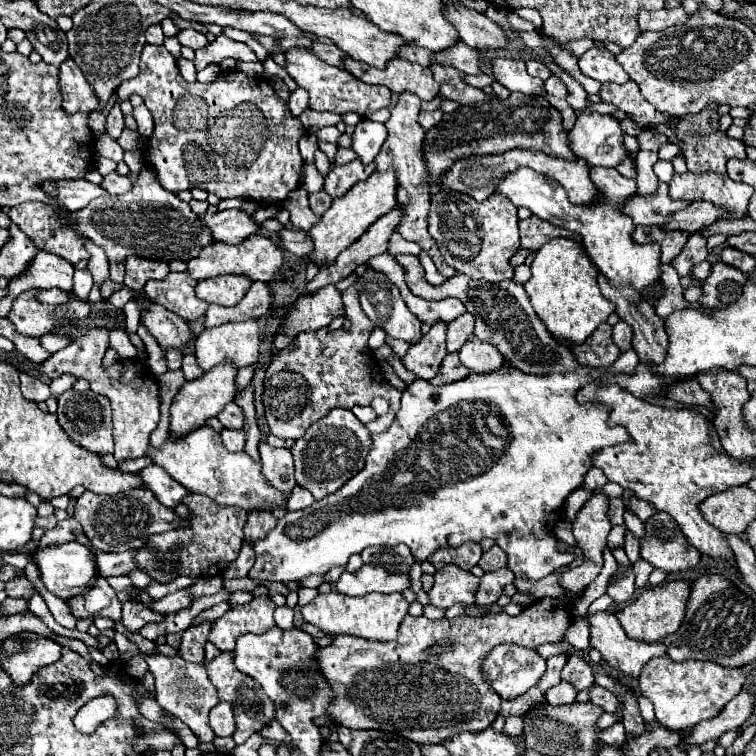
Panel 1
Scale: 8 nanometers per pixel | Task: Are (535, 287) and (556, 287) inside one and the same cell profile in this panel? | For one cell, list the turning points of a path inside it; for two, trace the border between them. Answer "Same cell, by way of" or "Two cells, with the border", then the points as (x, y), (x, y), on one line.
Same cell, by way of (547, 291)

